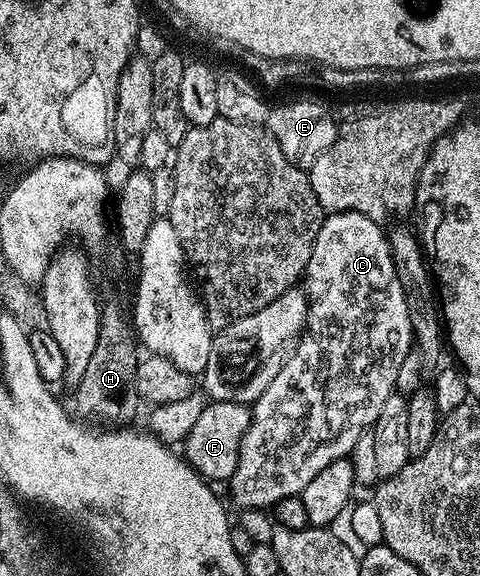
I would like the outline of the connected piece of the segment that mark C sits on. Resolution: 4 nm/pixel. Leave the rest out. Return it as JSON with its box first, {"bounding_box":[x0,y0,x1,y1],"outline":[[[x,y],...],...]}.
{"bounding_box":[229,211,413,509],"outline":[[[336,211],[324,218],[321,229],[317,233],[317,241],[313,245],[313,253],[309,257],[309,265],[303,270],[301,286],[307,292],[306,328],[299,336],[294,352],[288,355],[281,373],[273,377],[269,389],[265,389],[265,393],[261,393],[261,397],[256,399],[251,407],[251,424],[249,429],[245,429],[237,469],[229,481],[231,495],[235,498],[236,508],[239,509],[249,507],[271,509],[277,501],[281,501],[281,497],[302,495],[305,485],[309,485],[309,481],[313,481],[313,477],[317,477],[317,473],[321,473],[325,465],[333,465],[333,461],[348,458],[353,445],[357,445],[359,438],[368,434],[371,426],[377,421],[377,413],[381,413],[386,398],[396,394],[397,369],[401,369],[401,361],[405,361],[405,357],[413,350],[409,309],[405,305],[405,293],[401,293],[401,281],[397,281],[397,269],[393,265],[391,247],[387,243],[384,228],[378,223],[369,221],[369,217],[356,211]]]}

